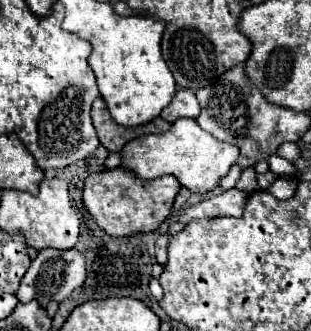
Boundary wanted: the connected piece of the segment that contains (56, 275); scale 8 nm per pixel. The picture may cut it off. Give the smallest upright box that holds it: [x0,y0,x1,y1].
[16,249,86,307]

